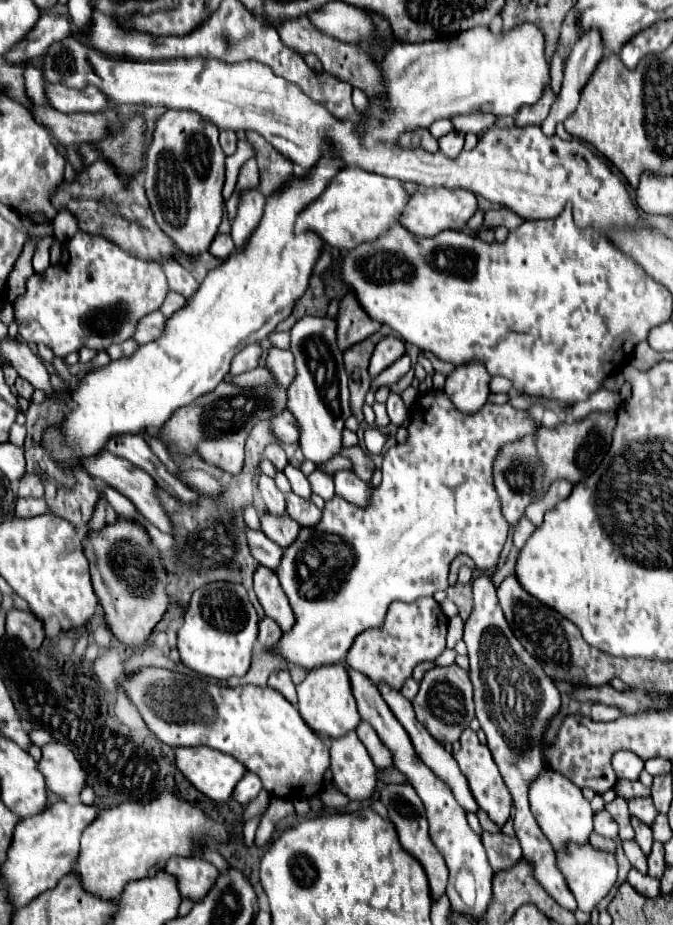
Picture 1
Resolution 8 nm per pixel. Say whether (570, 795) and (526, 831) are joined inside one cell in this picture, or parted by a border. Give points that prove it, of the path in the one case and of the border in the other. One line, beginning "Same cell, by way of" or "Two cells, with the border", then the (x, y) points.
Two cells, with the border (528, 795), (531, 813), (535, 821), (537, 821), (537, 825), (541, 828), (543, 835), (549, 839), (552, 846)

